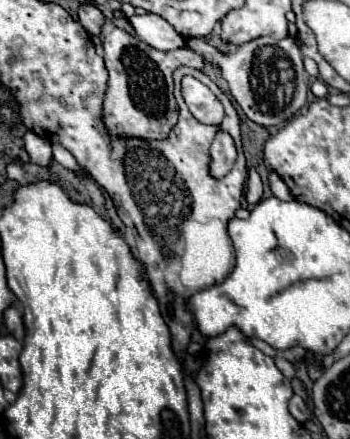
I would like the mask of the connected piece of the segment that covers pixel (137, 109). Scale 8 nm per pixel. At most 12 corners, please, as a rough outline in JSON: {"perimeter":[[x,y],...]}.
{"perimeter":[[123,29],[103,41],[111,135],[165,139],[173,71],[189,47],[157,51]]}

